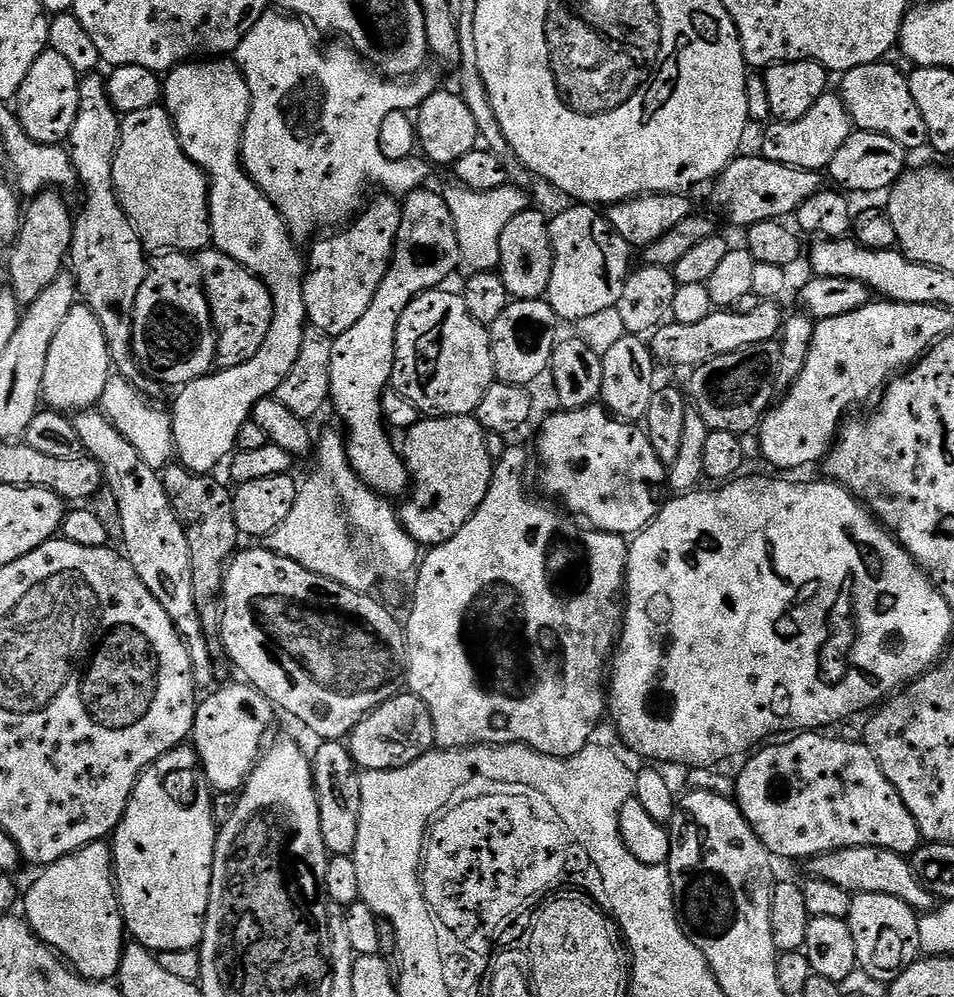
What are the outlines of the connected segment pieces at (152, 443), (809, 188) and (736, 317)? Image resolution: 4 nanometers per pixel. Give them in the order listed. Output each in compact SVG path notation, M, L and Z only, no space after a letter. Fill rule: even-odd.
M113 374L106 382L106 390L102 390L98 408L105 416L110 418L110 422L142 454L142 459L146 466L163 470L173 463L176 456L176 443L174 442L174 430L172 429L172 417L167 411L155 408L153 401L144 393L139 392L125 376Z
M762 154L756 156L737 155L719 176L711 181L712 204L724 216L729 216L740 230L747 230L751 224L767 220L783 221L791 217L815 192L821 191L821 173L805 168L786 166L782 162L770 162Z
M765 300L751 314L738 314L735 310L714 310L709 316L702 318L702 322L665 322L651 333L652 355L661 365L673 364L676 368L695 370L707 360L713 360L722 354L730 354L758 342L776 340L786 319L786 312L780 306L775 300Z

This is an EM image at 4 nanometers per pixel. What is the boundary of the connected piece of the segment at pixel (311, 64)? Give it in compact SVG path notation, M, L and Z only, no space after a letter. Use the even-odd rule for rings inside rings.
M269 10L262 14L262 18L258 18L258 22L254 22L234 53L234 59L240 65L246 86L250 90L250 114L246 118L240 143L240 162L248 177L280 211L281 218L288 223L292 239L297 242L311 241L323 224L339 225L351 221L365 207L364 191L368 184L381 184L384 187L381 189L388 194L404 194L409 191L409 161L391 160L382 154L380 131L382 118L386 118L386 114L397 110L412 110L418 104L418 95L408 90L404 85L407 83L385 78L379 71L369 67L351 47L332 48L323 56L316 49L311 34L313 35L309 25L303 19L283 10ZM300 80L317 80L324 84L324 98L318 101L320 113L305 128L295 128L284 109L288 99L297 95L294 85Z

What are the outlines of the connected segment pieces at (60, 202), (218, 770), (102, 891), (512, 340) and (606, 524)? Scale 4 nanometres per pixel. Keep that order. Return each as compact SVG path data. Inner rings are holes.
M56 190L40 192L31 197L32 204L23 209L22 219L20 222L20 235L18 239L11 245L12 257L8 260L8 280L12 292L18 298L21 306L32 304L42 290L46 290L46 286L50 286L50 282L54 282L54 278L58 278L60 273L65 271L66 265L70 260L72 250L72 225L74 223L73 209L68 209L68 204L63 200L61 193Z
M247 682L239 683L209 691L205 695L209 696L205 700L203 697L196 706L190 744L196 749L209 785L217 793L236 794L244 787L269 739L268 727L274 715L271 702L258 689Z
M99 840L93 844L82 846L74 854L70 854L66 858L58 858L58 862L41 867L39 869L40 877L33 882L28 888L28 893L23 893L22 904L24 900L24 912L22 911L23 919L28 921L28 925L32 927L32 931L36 933L39 940L43 940L53 952L59 954L75 971L88 980L103 980L111 981L113 977L120 971L120 963L122 962L122 954L124 953L124 945L126 943L126 929L124 927L124 915L120 909L120 899L116 893L116 873L112 862L111 847L105 841Z
M513 299L507 310L499 316L498 322L490 325L495 379L502 384L532 386L543 372L545 375L552 362L552 351L558 343L556 327L558 321L547 299Z
M599 403L588 408L556 410L540 428L536 452L544 471L540 476L541 486L550 495L557 496L552 498L573 517L593 528L631 538L641 532L662 507L666 466L658 454L654 454L648 433L635 423L611 415Z

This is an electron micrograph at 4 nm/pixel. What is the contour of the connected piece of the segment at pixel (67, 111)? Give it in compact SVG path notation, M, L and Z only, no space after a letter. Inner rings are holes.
M46 50L30 66L30 74L26 74L26 82L18 90L14 101L14 111L22 130L34 138L39 144L63 145L68 139L70 130L74 130L74 118L78 118L78 90L80 89L81 77L62 58L62 54Z

